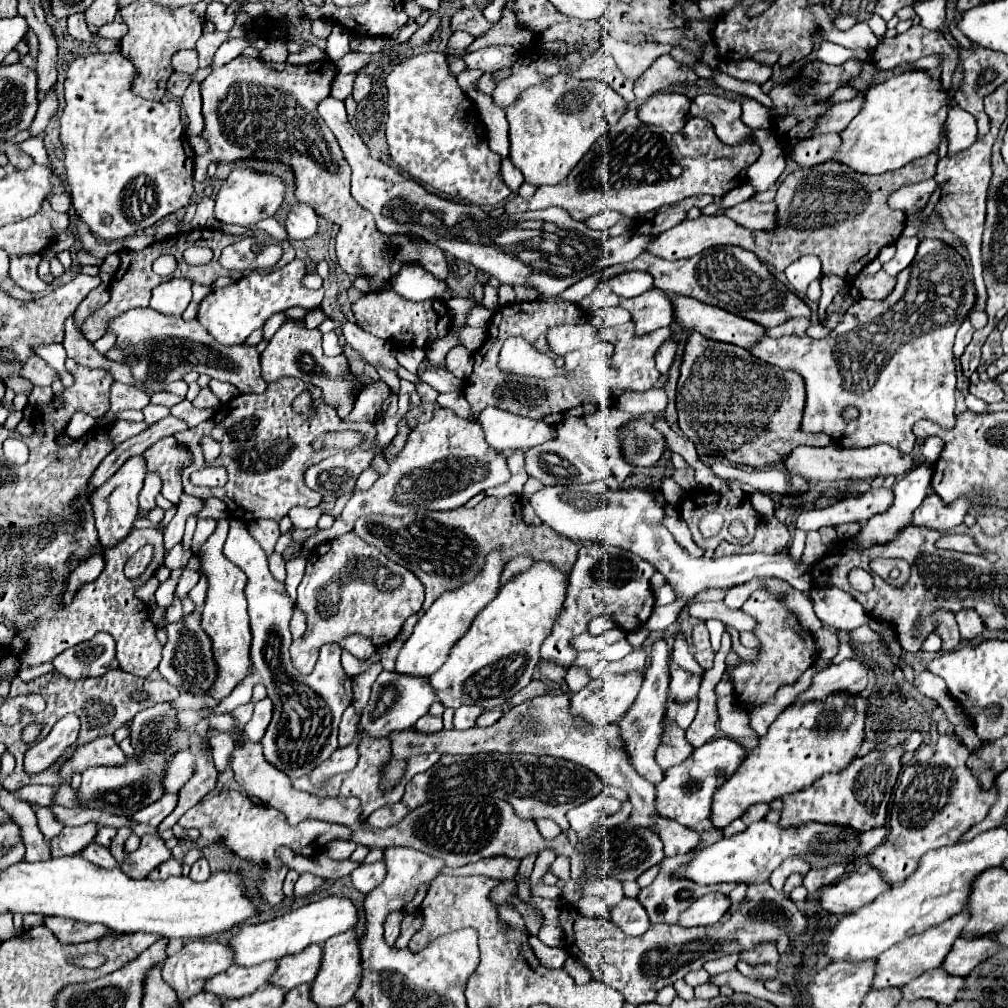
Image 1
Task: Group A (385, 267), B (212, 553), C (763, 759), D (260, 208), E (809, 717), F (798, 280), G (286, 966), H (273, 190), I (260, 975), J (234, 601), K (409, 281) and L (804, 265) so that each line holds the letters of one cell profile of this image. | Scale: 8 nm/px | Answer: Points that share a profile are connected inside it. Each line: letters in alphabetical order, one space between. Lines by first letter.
A
B J
C E
D H
F L
G
I
K

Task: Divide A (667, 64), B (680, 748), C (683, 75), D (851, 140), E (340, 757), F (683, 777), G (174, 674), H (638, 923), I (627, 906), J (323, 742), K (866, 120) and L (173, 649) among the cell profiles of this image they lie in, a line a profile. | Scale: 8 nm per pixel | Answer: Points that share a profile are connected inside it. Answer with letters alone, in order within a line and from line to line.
A C
B
D K
E
F
G L
H I
J

